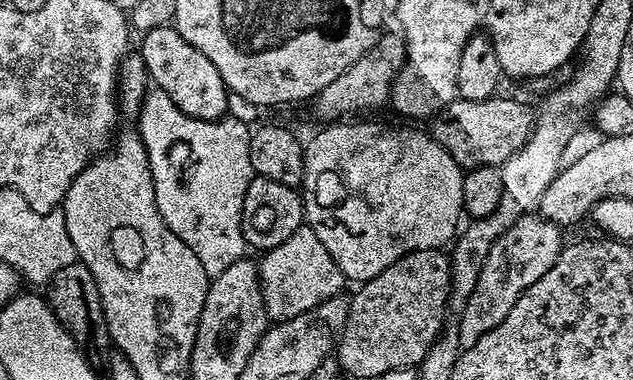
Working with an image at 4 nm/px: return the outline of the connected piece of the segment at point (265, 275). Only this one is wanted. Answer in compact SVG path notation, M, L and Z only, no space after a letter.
M308 227L288 235L284 243L265 250L261 257L262 261L257 262L257 267L262 298L266 304L267 318L275 322L292 319L304 311L316 308L321 301L343 292L344 278L340 267L336 267L332 255L328 255L328 247L324 247L324 243L320 243L320 239L316 239Z

